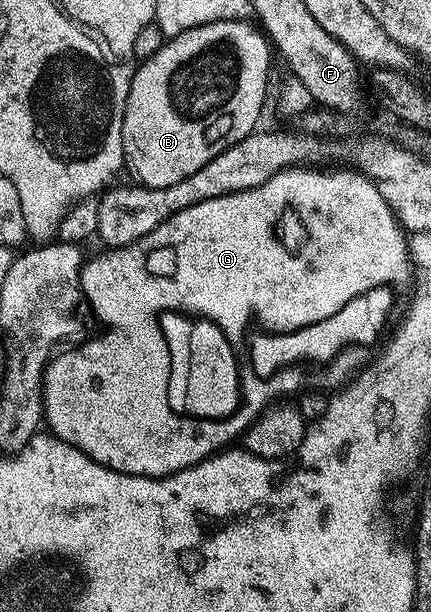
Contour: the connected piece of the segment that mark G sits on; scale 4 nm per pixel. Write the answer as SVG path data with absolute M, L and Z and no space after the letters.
M310 168L281 170L272 180L251 190L192 204L192 208L176 212L152 228L152 232L140 236L140 240L127 246L103 249L103 254L95 258L87 257L83 261L81 293L114 329L114 338L94 338L75 350L55 353L47 362L46 372L42 376L42 405L45 425L55 438L62 438L69 446L83 450L91 460L110 470L145 478L167 478L198 462L205 462L229 447L237 434L237 438L245 435L256 417L279 397L277 394L296 393L305 378L314 386L341 387L351 375L371 361L378 333L389 322L391 327L401 326L403 315L394 314L390 318L390 313L397 308L402 294L409 295L412 290L412 263L407 235L385 202L383 191L365 174L350 168L338 170L335 174L306 169Z

